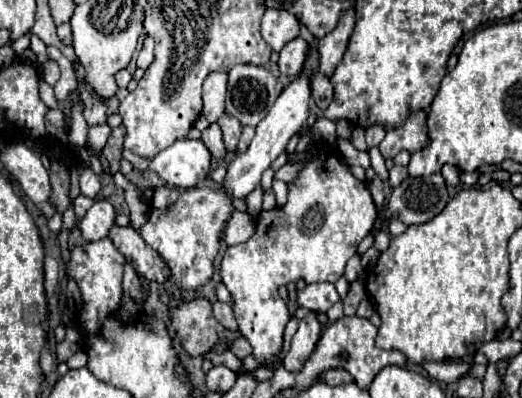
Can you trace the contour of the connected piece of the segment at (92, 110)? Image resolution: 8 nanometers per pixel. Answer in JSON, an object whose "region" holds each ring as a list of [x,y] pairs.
{"region":[[[79,84],[79,90],[83,94],[83,100],[85,100],[85,120],[89,126],[93,124],[105,124],[107,116],[117,112],[117,106],[119,106],[119,100],[117,98],[111,98],[109,102],[93,102],[91,94],[83,88],[83,84]]]}

